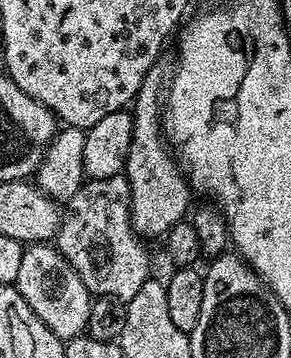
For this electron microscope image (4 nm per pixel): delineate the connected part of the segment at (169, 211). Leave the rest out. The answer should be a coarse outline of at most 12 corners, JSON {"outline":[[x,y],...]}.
{"outline":[[163,71],[136,93],[124,173],[132,227],[161,238],[194,196],[162,136]]}

